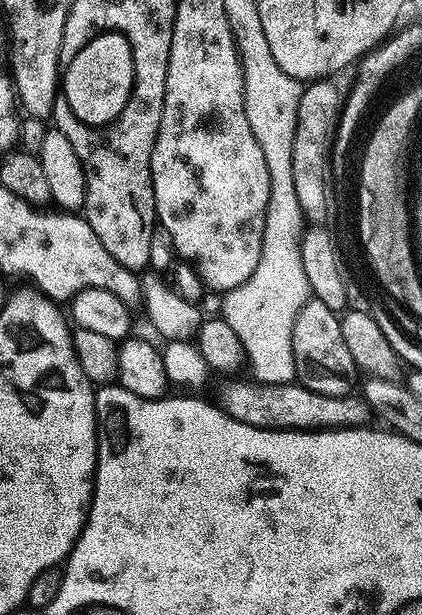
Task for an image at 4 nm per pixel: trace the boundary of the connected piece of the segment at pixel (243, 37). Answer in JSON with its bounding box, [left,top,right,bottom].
[220,21,312,386]

